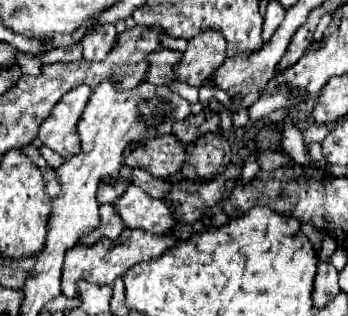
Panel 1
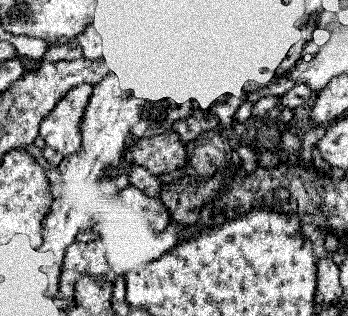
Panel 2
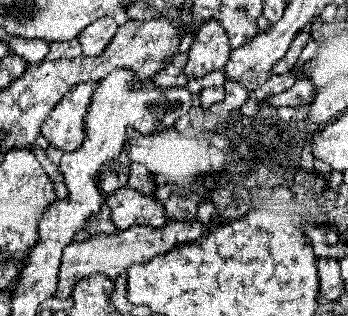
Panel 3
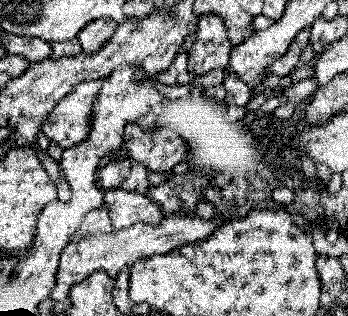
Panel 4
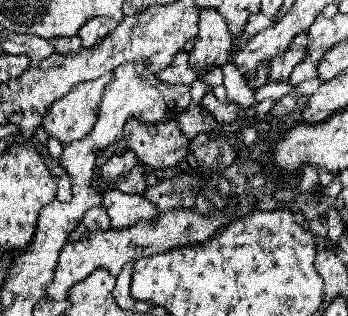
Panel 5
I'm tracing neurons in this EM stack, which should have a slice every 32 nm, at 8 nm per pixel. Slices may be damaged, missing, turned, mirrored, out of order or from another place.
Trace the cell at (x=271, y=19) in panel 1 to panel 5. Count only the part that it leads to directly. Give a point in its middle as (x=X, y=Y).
(x=273, y=0)

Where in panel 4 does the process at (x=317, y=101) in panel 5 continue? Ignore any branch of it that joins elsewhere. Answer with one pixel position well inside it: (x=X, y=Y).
(x=337, y=97)

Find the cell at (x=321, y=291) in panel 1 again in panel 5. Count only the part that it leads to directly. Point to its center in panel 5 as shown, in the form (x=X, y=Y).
(x=333, y=271)

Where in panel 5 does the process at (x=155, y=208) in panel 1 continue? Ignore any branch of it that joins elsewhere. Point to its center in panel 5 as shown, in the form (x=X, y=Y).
(x=125, y=210)

